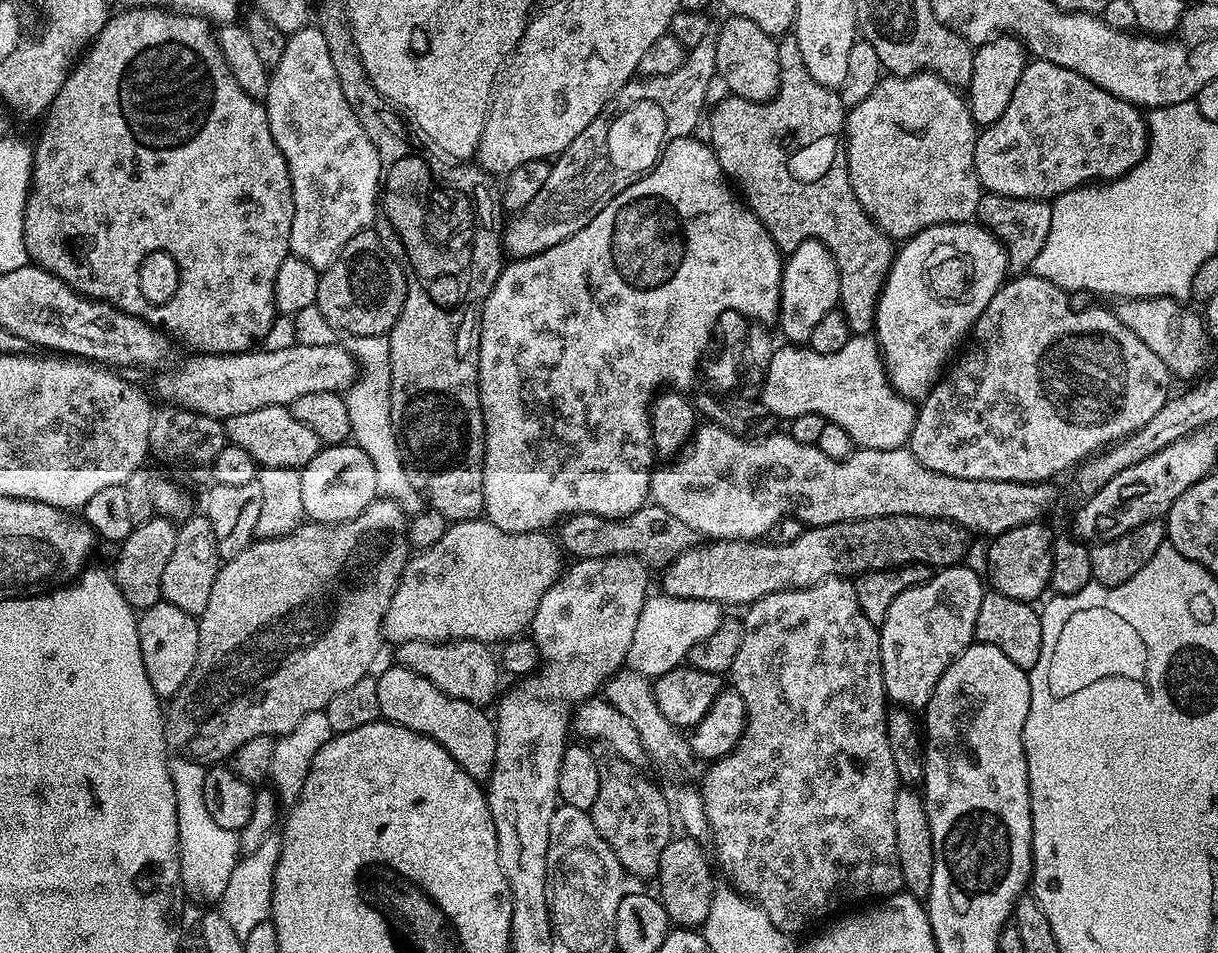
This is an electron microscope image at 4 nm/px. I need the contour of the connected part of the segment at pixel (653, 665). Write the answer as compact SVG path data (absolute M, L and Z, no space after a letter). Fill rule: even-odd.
M649 595L642 606L642 614L638 614L638 626L634 629L634 642L630 642L627 667L649 678L681 667L688 659L688 651L718 630L722 619L720 612L721 605L712 600Z

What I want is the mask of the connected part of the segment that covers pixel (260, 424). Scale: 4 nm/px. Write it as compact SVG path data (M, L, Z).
M283 404L278 406L262 406L262 410L250 410L250 414L238 414L231 416L226 421L226 436L231 443L242 446L242 450L250 453L250 458L256 460L257 465L266 468L299 468L302 469L308 465L310 458L314 458L320 453L322 442L310 426L298 422L294 414Z

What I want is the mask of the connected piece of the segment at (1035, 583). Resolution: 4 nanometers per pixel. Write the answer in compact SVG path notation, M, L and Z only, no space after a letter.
M1044 522L1023 524L1017 528L1006 530L991 541L992 549L988 552L988 572L992 575L991 587L997 592L1006 594L1006 598L1036 602L1036 599L1045 591L1049 591L1052 583L1052 545L1054 532L1044 525Z

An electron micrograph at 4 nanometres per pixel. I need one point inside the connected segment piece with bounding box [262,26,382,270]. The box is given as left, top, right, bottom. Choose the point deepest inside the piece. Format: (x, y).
(334, 169)

